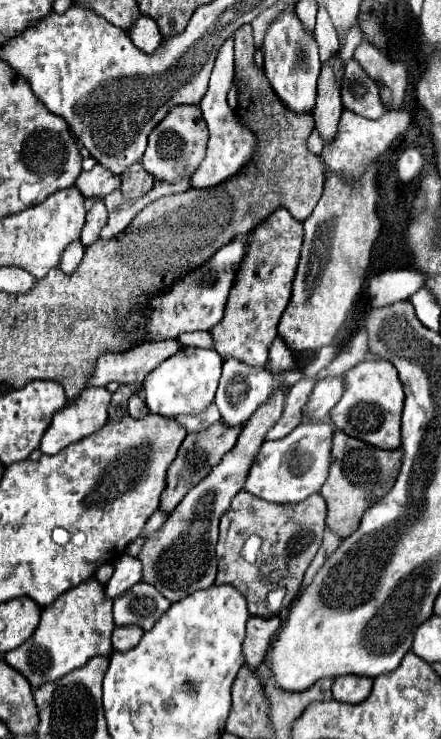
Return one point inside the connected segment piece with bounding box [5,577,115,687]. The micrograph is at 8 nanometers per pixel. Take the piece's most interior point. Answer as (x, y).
(77, 627)

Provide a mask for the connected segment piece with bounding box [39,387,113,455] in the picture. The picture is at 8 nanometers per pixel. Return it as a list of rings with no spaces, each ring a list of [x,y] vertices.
[[[91,387],[91,389],[85,389],[75,401],[71,401],[65,409],[57,411],[53,421],[51,421],[51,427],[45,431],[43,439],[41,439],[41,447],[39,451],[45,453],[45,455],[55,455],[59,453],[65,445],[69,443],[75,443],[75,441],[81,441],[83,437],[99,431],[105,423],[107,423],[107,409],[109,409],[109,403],[111,403],[111,397],[113,393],[107,391],[107,389],[101,389],[101,387]]]

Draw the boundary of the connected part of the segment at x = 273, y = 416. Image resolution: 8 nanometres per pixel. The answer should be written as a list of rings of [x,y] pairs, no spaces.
[[[279,387],[267,403],[263,403],[255,415],[243,425],[243,431],[237,439],[237,445],[233,451],[229,451],[219,465],[211,469],[211,473],[193,487],[183,501],[171,511],[167,523],[163,523],[161,529],[157,529],[153,535],[149,535],[137,555],[137,559],[143,563],[143,581],[153,585],[163,597],[167,597],[171,603],[179,601],[193,591],[207,589],[215,583],[217,575],[217,559],[215,559],[215,545],[219,535],[219,519],[229,509],[231,499],[243,489],[243,479],[247,479],[247,465],[251,465],[251,459],[255,457],[255,451],[265,441],[265,433],[277,423],[277,419],[283,413],[285,405],[285,391]]]

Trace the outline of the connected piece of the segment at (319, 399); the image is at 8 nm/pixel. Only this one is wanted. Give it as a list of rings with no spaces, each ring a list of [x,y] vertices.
[[[333,375],[333,377],[325,377],[317,381],[307,405],[303,407],[303,417],[309,421],[325,419],[329,411],[339,403],[343,391],[345,391],[343,375]]]

